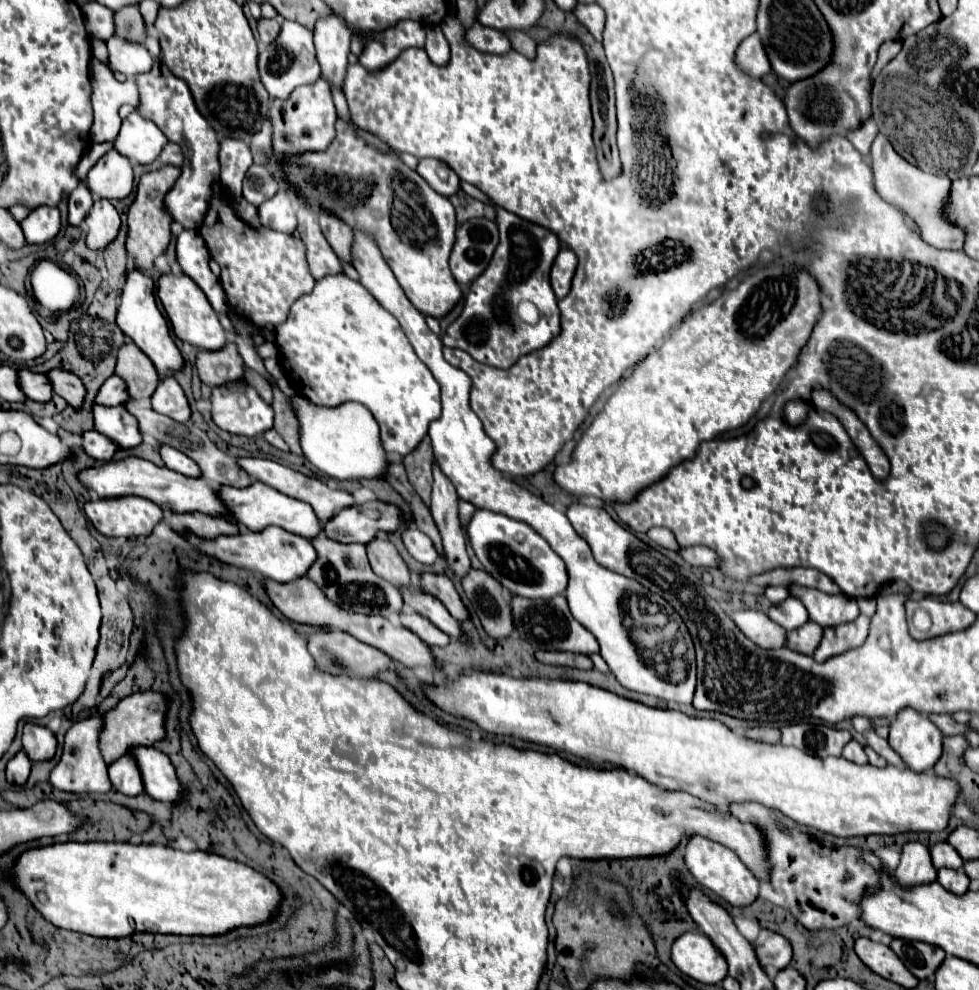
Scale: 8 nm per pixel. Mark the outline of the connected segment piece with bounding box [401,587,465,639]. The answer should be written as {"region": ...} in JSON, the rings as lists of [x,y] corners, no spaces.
{"region":[[[409,587],[401,589],[401,593],[403,593],[403,599],[405,599],[407,605],[411,605],[417,613],[425,615],[443,633],[447,633],[449,637],[455,637],[455,639],[463,639],[465,637],[465,631],[461,629],[461,623],[457,619],[453,619],[449,615],[449,611],[435,597],[429,597],[427,593],[421,593],[421,591],[419,591],[419,595],[411,595]]]}

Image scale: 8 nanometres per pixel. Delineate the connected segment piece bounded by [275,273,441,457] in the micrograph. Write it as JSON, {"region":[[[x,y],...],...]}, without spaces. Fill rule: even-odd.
{"region":[[[345,273],[323,277],[315,283],[311,293],[293,303],[287,321],[275,329],[275,345],[295,393],[323,407],[337,407],[347,401],[365,405],[377,419],[381,445],[387,455],[409,455],[427,435],[429,423],[441,415],[437,381],[433,381],[429,369],[415,355],[399,321],[385,313],[385,309],[365,293],[365,287],[359,285],[359,281],[349,279]]]}

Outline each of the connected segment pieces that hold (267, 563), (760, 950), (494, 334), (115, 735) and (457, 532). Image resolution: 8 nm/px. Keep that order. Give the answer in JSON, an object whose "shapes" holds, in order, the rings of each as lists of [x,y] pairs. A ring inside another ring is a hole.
{"shapes":[[[[267,527],[267,529],[257,531],[257,533],[243,529],[241,533],[237,533],[233,537],[217,537],[217,541],[197,541],[197,537],[189,537],[189,533],[185,535],[185,539],[189,539],[189,543],[193,547],[199,547],[203,553],[217,557],[223,563],[251,569],[253,573],[267,577],[267,579],[273,579],[273,581],[279,581],[279,583],[289,583],[297,577],[307,575],[309,567],[317,559],[317,551],[313,549],[309,539],[295,535],[295,533],[289,533],[281,527]]],[[[761,929],[761,933],[755,939],[753,947],[755,947],[755,955],[759,959],[759,965],[763,969],[775,967],[777,971],[781,971],[791,961],[791,945],[789,945],[789,941],[783,935],[773,933],[769,929]]],[[[509,211],[497,215],[499,245],[481,277],[477,277],[465,297],[465,305],[457,321],[449,325],[441,339],[445,347],[459,347],[475,361],[509,369],[521,355],[537,351],[561,333],[561,313],[557,297],[551,291],[549,271],[559,253],[559,241],[547,229],[541,229]],[[519,301],[531,301],[539,309],[537,325],[527,325],[517,315]]],[[[143,691],[125,697],[115,709],[105,713],[105,729],[101,731],[101,753],[105,763],[113,763],[117,757],[125,755],[129,749],[145,745],[151,747],[157,741],[165,739],[165,717],[167,717],[169,699],[157,691]]],[[[433,463],[433,499],[431,499],[431,515],[443,539],[443,551],[447,567],[453,571],[455,577],[463,579],[469,571],[469,557],[467,557],[467,541],[459,523],[457,515],[457,493],[449,477]]]]}

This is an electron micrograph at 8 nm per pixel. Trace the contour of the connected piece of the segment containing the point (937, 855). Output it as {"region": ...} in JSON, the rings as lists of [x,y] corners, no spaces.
{"region":[[[937,843],[935,847],[931,847],[931,857],[933,857],[933,865],[935,869],[941,867],[949,867],[949,869],[963,869],[963,859],[961,855],[957,855],[955,847],[949,843]]]}

